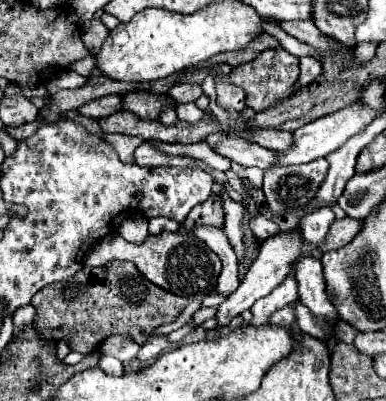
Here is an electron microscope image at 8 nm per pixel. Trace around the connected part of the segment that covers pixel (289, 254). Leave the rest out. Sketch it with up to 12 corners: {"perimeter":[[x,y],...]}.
{"perimeter":[[298,228],[264,240],[208,340],[268,296],[302,252]]}

